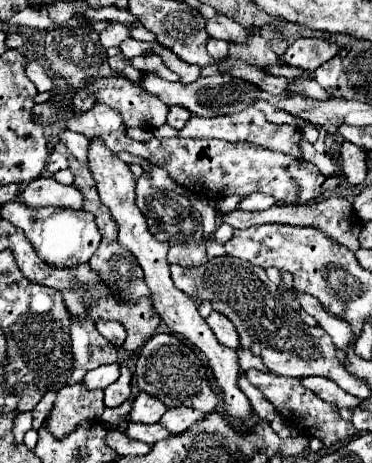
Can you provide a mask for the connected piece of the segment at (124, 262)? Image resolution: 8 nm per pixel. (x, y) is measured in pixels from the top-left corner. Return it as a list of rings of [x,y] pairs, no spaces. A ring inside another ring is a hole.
[[[59,143],[55,145],[55,151],[63,153],[63,155],[69,159],[69,169],[71,169],[73,175],[75,175],[75,183],[73,183],[73,185],[77,185],[77,189],[81,189],[81,193],[85,195],[85,205],[83,205],[83,209],[89,211],[89,213],[93,213],[95,219],[97,219],[97,227],[99,227],[99,233],[101,233],[101,243],[99,243],[99,249],[95,251],[95,255],[89,259],[91,269],[97,269],[97,273],[101,273],[101,279],[103,279],[121,299],[125,299],[125,301],[137,301],[137,299],[141,299],[143,295],[149,295],[149,287],[147,287],[145,281],[143,281],[143,269],[141,269],[141,265],[139,265],[137,259],[135,259],[123,245],[119,245],[119,241],[117,241],[117,223],[115,223],[115,219],[111,217],[109,209],[101,203],[99,193],[97,193],[97,189],[95,189],[95,181],[93,181],[93,177],[91,177],[91,173],[89,173],[89,167],[83,165],[83,163],[79,163],[79,161],[69,153],[69,149],[65,149],[65,147],[59,145]]]

